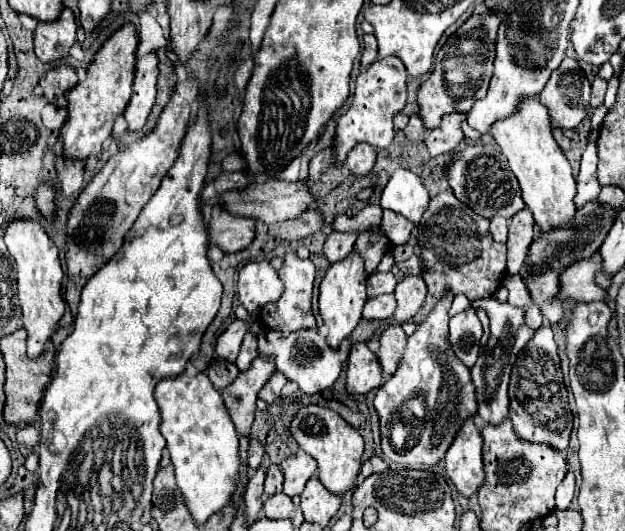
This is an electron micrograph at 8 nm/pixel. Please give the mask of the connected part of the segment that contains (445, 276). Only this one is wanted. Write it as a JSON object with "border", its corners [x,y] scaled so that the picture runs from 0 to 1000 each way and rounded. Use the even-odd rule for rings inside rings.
{"border":[[[714,358],[688,377],[685,395],[669,422],[669,463],[672,493],[682,493],[675,524],[685,539],[685,557],[675,584],[662,595],[662,606],[672,610],[685,599],[688,584],[704,569],[714,550],[723,557],[746,554],[752,569],[765,561],[784,561],[803,535],[810,512],[810,463],[794,460],[784,448],[784,418],[752,392],[746,392],[723,358]]]}

